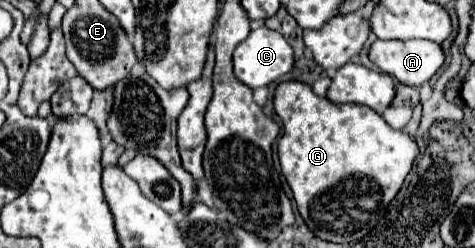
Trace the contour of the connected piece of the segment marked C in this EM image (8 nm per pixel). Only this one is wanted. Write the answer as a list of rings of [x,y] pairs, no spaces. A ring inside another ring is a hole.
[[[266,26],[252,30],[250,36],[244,42],[240,42],[234,50],[234,74],[238,80],[242,80],[250,88],[268,86],[270,82],[276,82],[286,72],[290,72],[292,66],[294,66],[292,46],[284,40],[282,34],[278,34]]]

